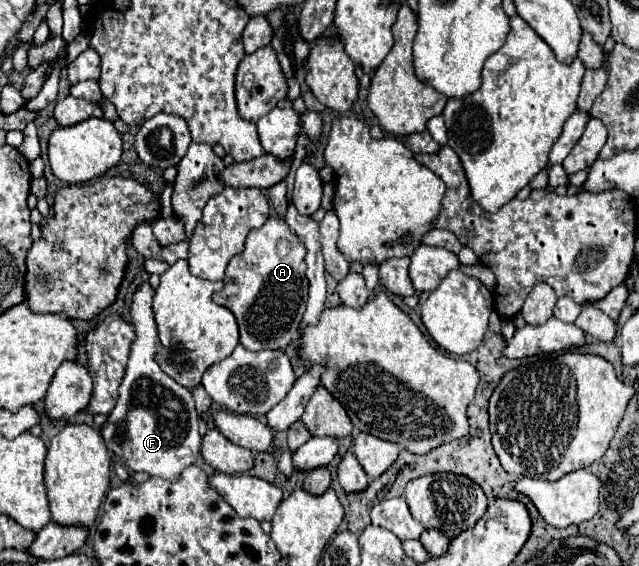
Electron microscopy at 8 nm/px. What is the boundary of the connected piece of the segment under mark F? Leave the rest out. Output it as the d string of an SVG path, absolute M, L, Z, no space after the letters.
M148 282L142 284L134 294L130 312L136 340L132 344L116 408L110 412L108 422L102 426L100 434L106 448L114 452L128 470L146 472L150 476L160 476L174 482L186 466L194 464L200 452L198 412L194 408L192 392L166 376L154 362L154 356L160 350L160 342L156 336L152 296L154 290Z

